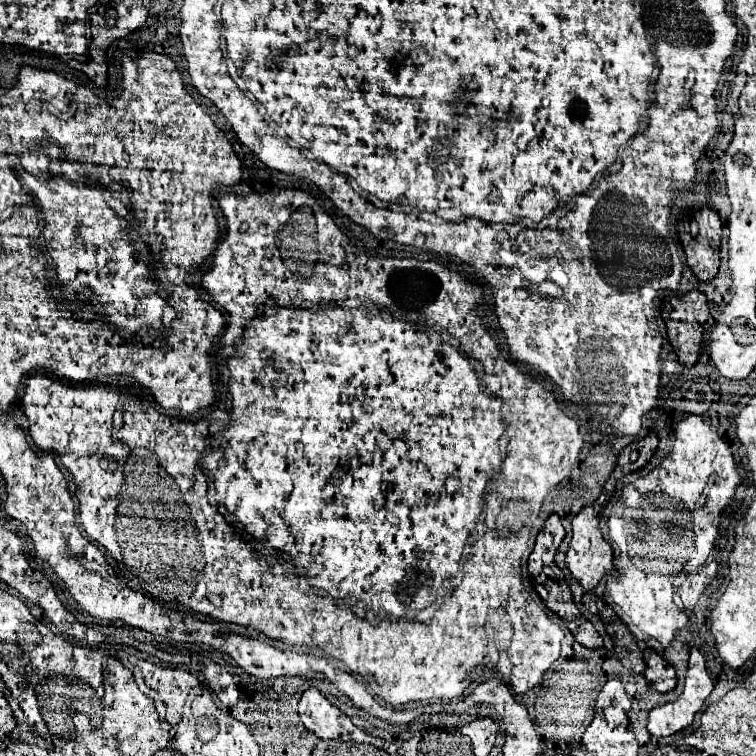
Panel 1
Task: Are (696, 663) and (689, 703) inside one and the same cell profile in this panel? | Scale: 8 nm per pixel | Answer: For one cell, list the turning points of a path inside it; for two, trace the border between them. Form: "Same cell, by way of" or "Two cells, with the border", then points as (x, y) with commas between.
Same cell, by way of (708, 685)

